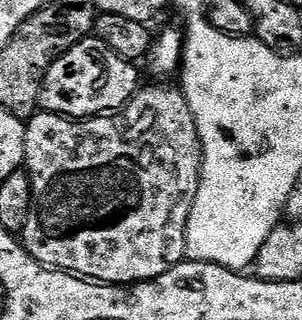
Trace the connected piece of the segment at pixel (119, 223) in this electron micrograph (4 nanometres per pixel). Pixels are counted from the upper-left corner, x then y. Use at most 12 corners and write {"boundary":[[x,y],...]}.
{"boundary":[[183,91],[26,122],[39,264],[137,284],[185,259]]}

